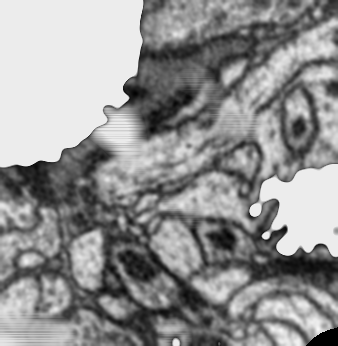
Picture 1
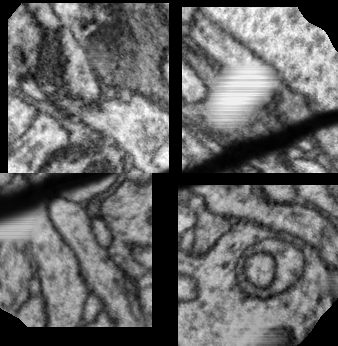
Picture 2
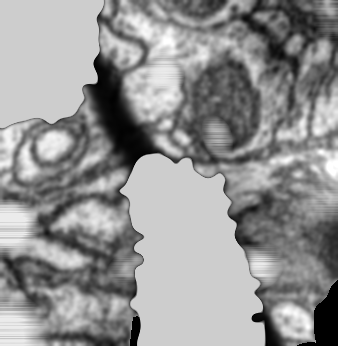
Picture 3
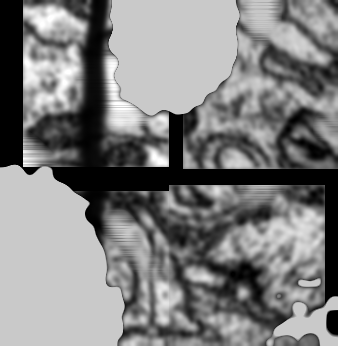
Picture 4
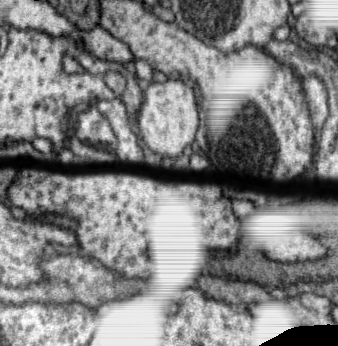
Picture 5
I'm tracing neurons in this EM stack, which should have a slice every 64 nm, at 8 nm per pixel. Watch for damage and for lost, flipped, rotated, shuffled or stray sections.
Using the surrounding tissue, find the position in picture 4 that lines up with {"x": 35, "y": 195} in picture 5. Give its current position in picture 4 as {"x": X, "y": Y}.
{"x": 219, "y": 246}

